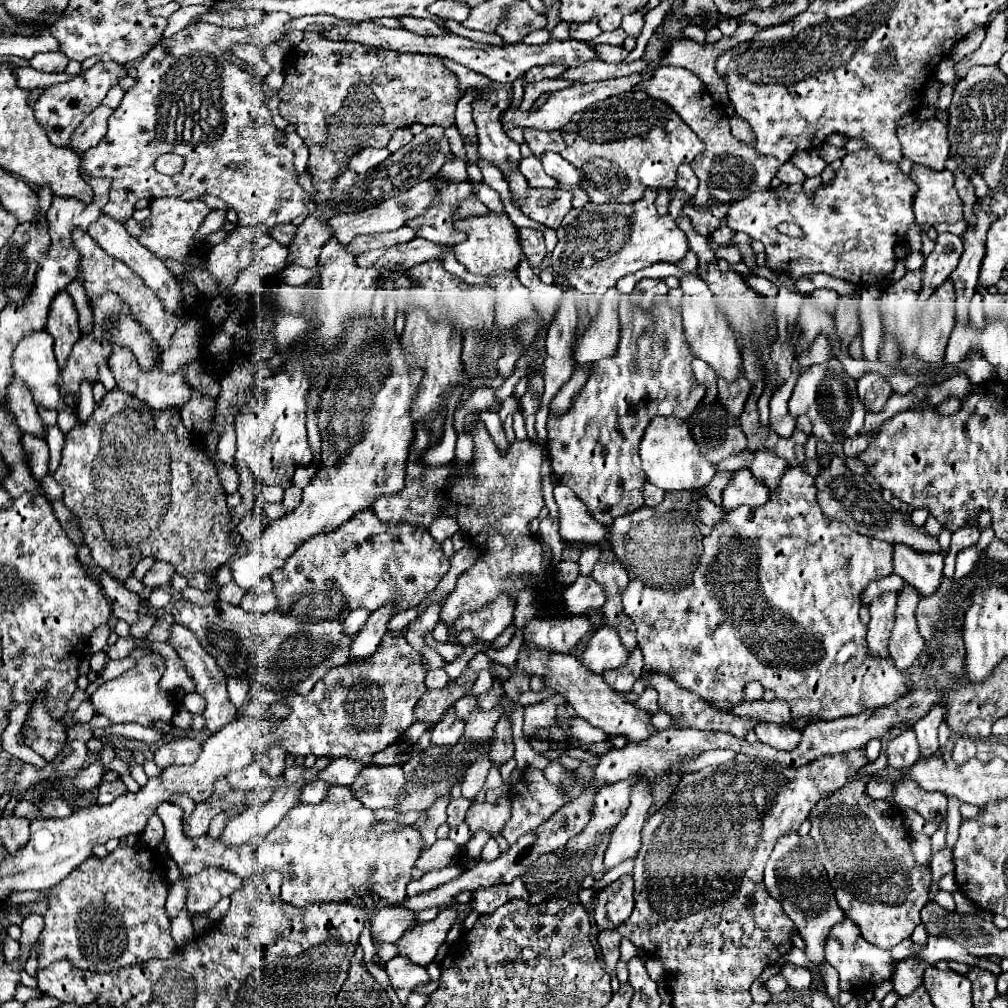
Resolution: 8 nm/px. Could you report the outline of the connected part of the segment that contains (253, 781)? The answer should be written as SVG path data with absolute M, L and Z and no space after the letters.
M250 763L248 767L240 769L240 771L232 771L228 773L228 783L232 785L232 789L240 789L240 791L250 791L250 789L260 789L264 787L264 771L258 763Z

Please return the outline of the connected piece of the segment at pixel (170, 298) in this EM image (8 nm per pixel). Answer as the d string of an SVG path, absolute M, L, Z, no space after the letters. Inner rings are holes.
M102 215L96 223L92 223L92 225L88 227L88 233L90 233L90 237L92 237L110 257L116 257L116 259L124 261L128 267L132 267L132 269L138 273L138 275L144 279L144 283L146 283L150 289L156 291L156 295L160 297L160 301L162 301L162 305L164 305L166 311L176 313L176 311L180 309L180 305L182 305L182 293L180 293L180 287L178 287L174 275L168 271L168 267L166 267L160 259L156 259L148 249L144 249L144 247L126 231L124 223L112 221L112 217Z

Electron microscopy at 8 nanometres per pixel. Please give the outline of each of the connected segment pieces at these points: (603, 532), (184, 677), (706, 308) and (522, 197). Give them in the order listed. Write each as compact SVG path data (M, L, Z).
M558 485L554 499L560 509L560 535L566 541L578 543L602 543L608 541L608 527L598 523L586 509L586 505L574 495L570 487Z
M144 641L141 647L149 647L160 653L166 661L166 671L162 675L159 687L163 691L171 691L175 688L182 688L185 693L195 691L195 683L188 675L182 659L167 642L147 642Z
M694 273L686 275L684 279L680 279L680 289L682 289L682 317L684 317L684 335L686 341L692 349L692 353L706 361L720 379L734 383L738 377L742 377L742 355L738 349L738 341L736 341L736 333L734 329L730 329L728 319L724 317L724 313L720 309L716 309L716 301L712 297L712 291L708 289L708 285L704 285L704 281L700 277L696 277Z
M492 83L486 93L482 93L482 95L476 97L476 101L472 103L472 109L474 109L472 113L474 113L474 123L476 123L476 129L478 129L478 153L480 153L480 157L486 159L486 161L490 161L494 167L498 167L502 171L504 179L508 181L512 201L516 201L522 207L524 201L526 201L526 197L528 197L526 191L528 191L530 185L528 185L528 181L524 181L524 175L518 169L518 161L522 159L520 147L518 147L516 141L512 141L504 133L504 129L500 125L500 113L504 109L508 109L510 101L512 101L512 85Z

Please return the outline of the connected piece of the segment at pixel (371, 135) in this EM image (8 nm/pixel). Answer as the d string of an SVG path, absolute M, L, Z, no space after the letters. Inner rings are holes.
M328 41L326 47L328 47L326 55L324 55L324 45L318 45L318 57L316 49L310 49L310 57L304 55L304 59L292 59L284 85L280 87L278 95L280 95L280 115L296 125L296 133L304 139L304 145L308 147L310 153L308 171L312 173L316 189L314 195L316 213L322 211L328 215L328 219L332 219L336 211L330 209L328 197L332 185L336 183L336 177L340 177L340 173L348 169L350 157L364 147L386 147L394 131L410 127L412 123L440 125L444 129L452 127L456 103L460 99L460 89L458 89L458 77L430 55L392 53L344 41L338 43Z

